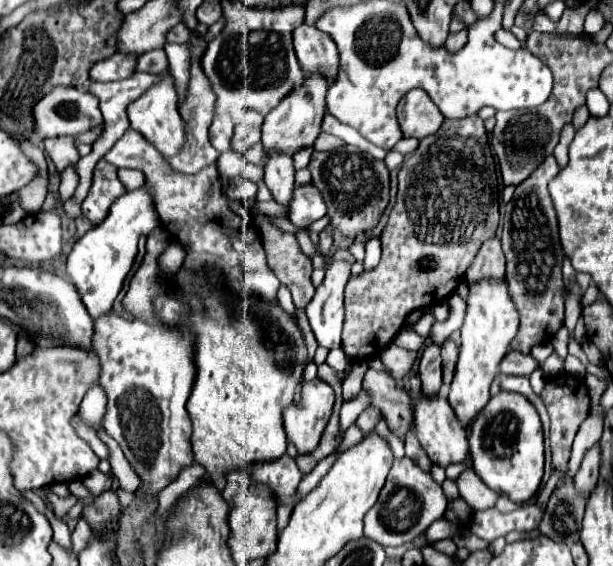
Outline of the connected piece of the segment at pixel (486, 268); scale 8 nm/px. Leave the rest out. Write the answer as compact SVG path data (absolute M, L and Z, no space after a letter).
M491 238L483 244L483 250L479 250L479 258L475 258L475 266L471 266L471 270L467 270L465 274L467 284L479 282L481 278L505 278L505 254L497 238Z

